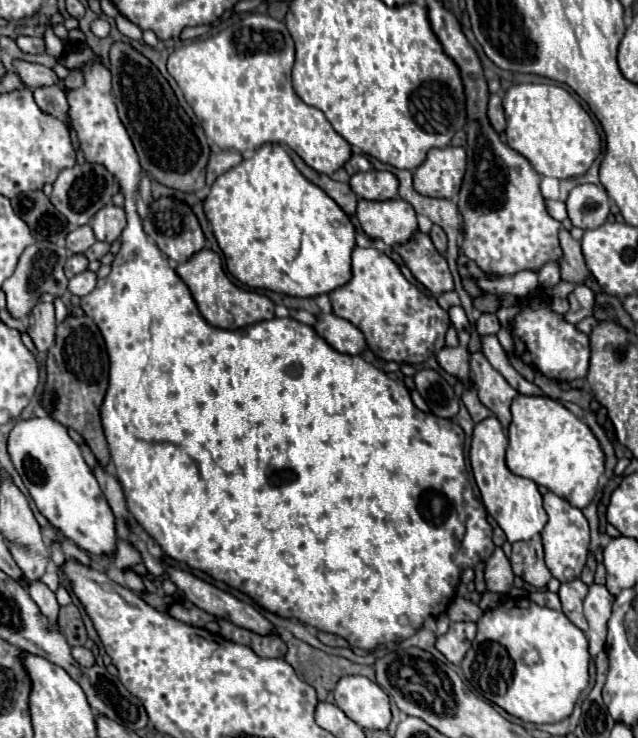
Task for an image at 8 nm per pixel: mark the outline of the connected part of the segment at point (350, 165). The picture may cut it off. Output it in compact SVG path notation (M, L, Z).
M352 154L350 160L344 164L344 168L346 168L346 172L352 176L352 174L356 174L356 172L372 170L372 164L366 160L366 156L362 156L362 154Z

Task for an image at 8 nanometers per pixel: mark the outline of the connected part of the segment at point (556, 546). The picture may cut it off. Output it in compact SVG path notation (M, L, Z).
M546 492L546 496L544 496L544 510L548 512L548 522L540 536L542 536L542 544L544 544L546 566L556 580L560 580L560 582L574 580L580 576L580 572L586 564L588 548L590 548L588 520L584 518L582 510L574 508L572 504L568 504L566 500L562 500L560 496L556 496L552 492Z

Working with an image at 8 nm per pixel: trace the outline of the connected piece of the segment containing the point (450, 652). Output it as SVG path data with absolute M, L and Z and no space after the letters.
M452 622L450 630L436 640L436 648L452 662L460 664L464 654L468 652L472 640L476 636L476 624L474 622Z

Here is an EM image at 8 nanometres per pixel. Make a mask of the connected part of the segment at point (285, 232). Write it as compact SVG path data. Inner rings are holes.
M278 144L260 146L252 158L242 160L242 164L218 176L204 200L204 212L224 252L228 272L250 288L266 288L288 296L310 298L328 294L352 278L350 254L356 246L356 236L350 216L324 190L306 180L288 152Z

